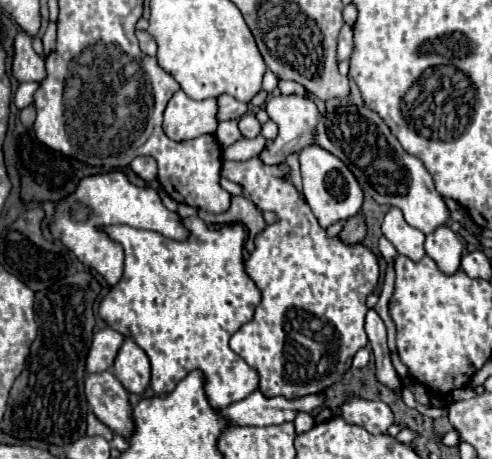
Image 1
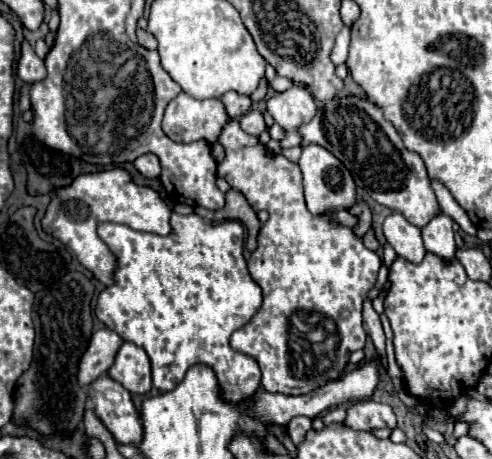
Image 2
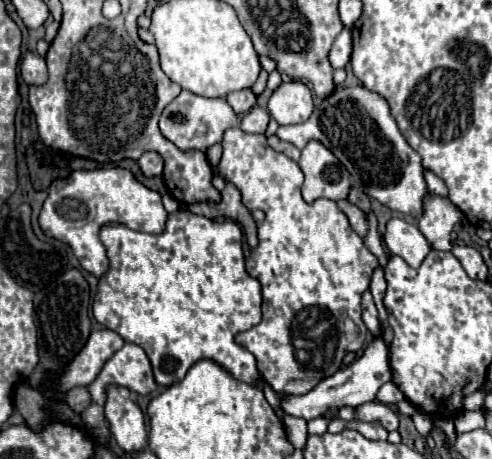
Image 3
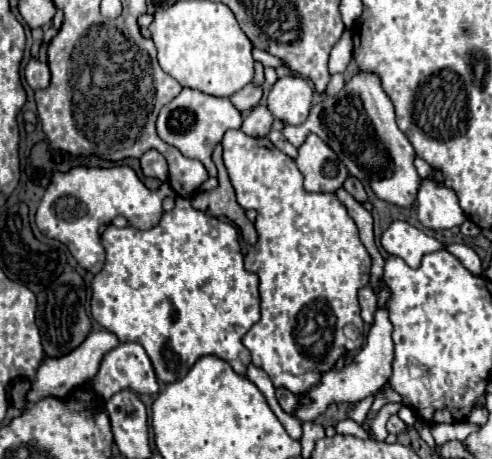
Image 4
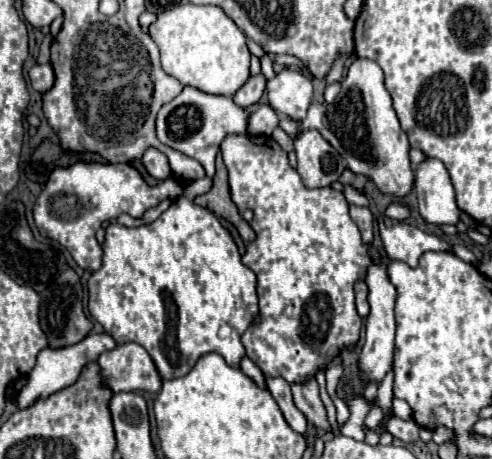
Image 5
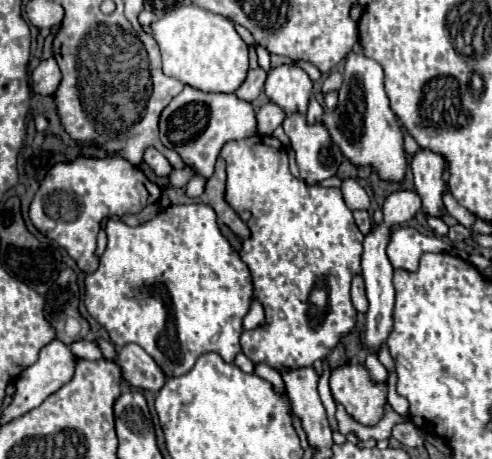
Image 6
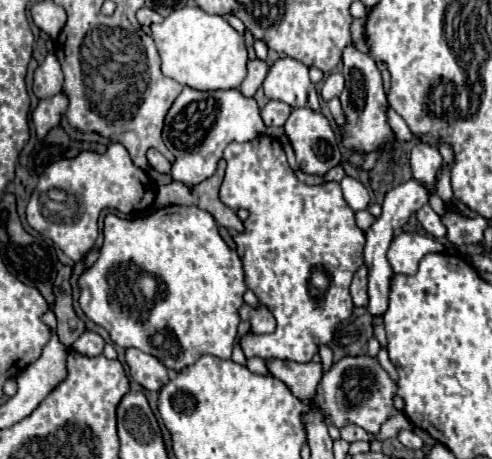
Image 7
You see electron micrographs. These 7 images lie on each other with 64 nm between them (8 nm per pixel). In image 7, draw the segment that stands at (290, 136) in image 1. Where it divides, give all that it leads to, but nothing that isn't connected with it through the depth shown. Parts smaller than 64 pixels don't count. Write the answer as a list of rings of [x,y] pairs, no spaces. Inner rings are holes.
[[[280,58],[262,84],[270,100],[286,102],[290,108],[304,108],[308,102],[308,66],[294,58]]]

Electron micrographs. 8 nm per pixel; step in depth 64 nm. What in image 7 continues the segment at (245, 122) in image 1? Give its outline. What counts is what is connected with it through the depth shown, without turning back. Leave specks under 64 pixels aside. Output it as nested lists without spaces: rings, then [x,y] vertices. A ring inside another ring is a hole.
[[[270,100],[262,110],[260,110],[260,116],[264,120],[266,126],[282,126],[286,122],[286,118],[290,116],[290,106],[284,104],[284,102],[276,102],[276,100]]]

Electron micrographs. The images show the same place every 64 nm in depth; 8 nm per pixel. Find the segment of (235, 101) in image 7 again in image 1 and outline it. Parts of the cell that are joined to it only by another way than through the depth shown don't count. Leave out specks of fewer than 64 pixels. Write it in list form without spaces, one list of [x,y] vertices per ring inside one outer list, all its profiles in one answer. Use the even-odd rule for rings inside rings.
[[[178,90],[164,110],[164,132],[170,140],[190,140],[202,134],[214,134],[216,126],[214,98],[198,102]]]

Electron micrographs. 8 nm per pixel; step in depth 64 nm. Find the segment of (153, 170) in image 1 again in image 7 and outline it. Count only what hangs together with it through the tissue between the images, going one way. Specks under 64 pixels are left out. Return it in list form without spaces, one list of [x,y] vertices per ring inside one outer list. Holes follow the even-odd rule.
[[[150,148],[148,150],[148,154],[146,154],[146,158],[148,158],[148,164],[156,170],[156,172],[162,172],[162,174],[168,174],[170,172],[170,162],[158,152],[158,150],[154,150],[154,148]]]

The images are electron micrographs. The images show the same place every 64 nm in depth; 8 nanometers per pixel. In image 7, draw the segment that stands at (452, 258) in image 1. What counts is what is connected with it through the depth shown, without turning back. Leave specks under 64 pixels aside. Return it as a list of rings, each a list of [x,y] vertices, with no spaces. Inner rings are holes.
[[[418,142],[412,148],[410,166],[412,166],[414,180],[422,182],[424,188],[428,188],[428,192],[432,194],[436,190],[436,174],[442,166],[442,156],[440,156],[438,148],[432,148],[424,142]]]

